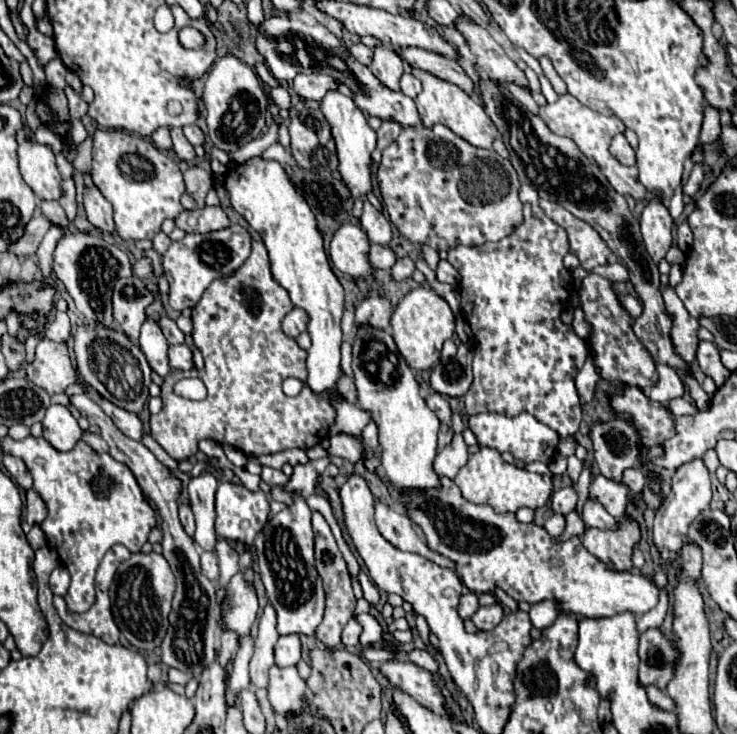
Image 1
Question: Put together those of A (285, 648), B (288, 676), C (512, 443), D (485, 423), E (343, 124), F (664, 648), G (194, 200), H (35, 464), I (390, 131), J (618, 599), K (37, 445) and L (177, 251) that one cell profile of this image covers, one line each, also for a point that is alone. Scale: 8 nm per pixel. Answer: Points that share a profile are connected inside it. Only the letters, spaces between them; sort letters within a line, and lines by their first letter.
A
B
C D
E
F
G
H K
I
J
L

